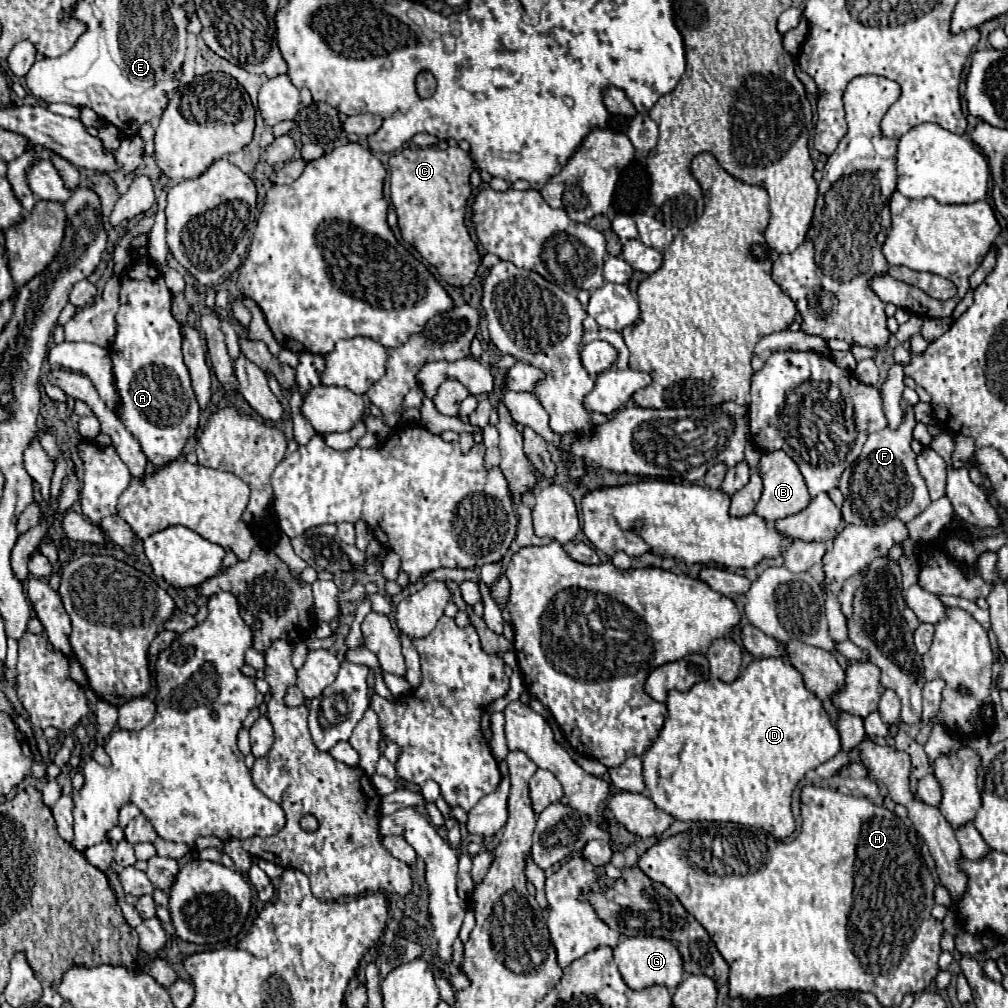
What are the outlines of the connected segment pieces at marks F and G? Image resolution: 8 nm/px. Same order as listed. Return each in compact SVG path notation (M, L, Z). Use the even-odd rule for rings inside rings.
M913 407L905 409L905 417L901 425L893 431L885 427L879 433L871 433L859 459L845 469L839 481L839 491L843 493L845 503L841 505L841 515L845 523L853 525L885 525L889 519L899 519L909 523L919 513L923 513L931 499L927 493L927 485L917 469L915 453L911 451L913 441Z
M625 937L613 949L613 957L615 957L617 969L619 969L621 977L623 977L623 981L635 991L641 991L641 989L651 987L651 985L665 985L669 991L673 991L679 985L681 977L683 977L681 955L665 939L657 939L657 937Z

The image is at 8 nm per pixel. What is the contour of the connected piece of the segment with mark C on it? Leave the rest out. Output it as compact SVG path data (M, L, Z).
M457 145L447 149L403 147L389 159L390 201L399 219L401 237L439 271L443 281L455 287L469 285L481 265L477 247L463 221L471 195L471 171L471 155Z

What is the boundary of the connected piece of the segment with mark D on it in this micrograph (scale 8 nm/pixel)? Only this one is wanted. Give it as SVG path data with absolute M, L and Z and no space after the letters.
M767 657L767 659L753 659L743 671L741 675L733 681L733 683L723 683L723 681L701 681L697 685L693 685L687 693L681 691L669 691L667 697L667 719L663 723L663 727L659 729L657 737L653 739L651 747L645 751L643 755L643 781L645 787L649 791L651 801L663 809L665 813L669 813L671 817L679 819L679 821L717 821L717 823L741 823L741 825L753 825L753 827L761 827L763 831L771 833L777 839L785 839L795 831L795 821L791 815L791 793L797 787L797 783L805 777L805 773L809 769L819 767L821 763L829 761L831 757L835 757L841 751L841 743L839 743L839 733L835 729L835 725L831 723L829 715L825 713L825 707L821 705L821 701L817 699L815 693L811 693L805 685L803 679L799 675L799 671L785 659L781 657Z

